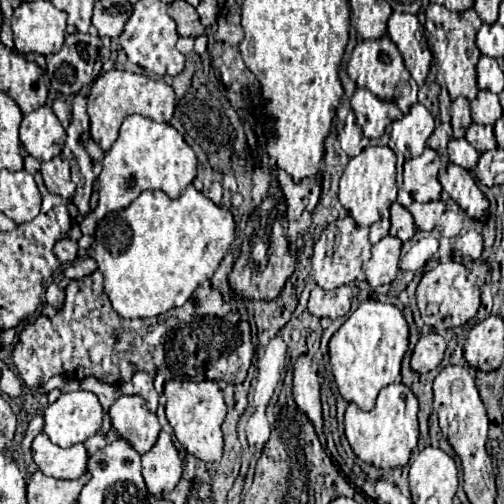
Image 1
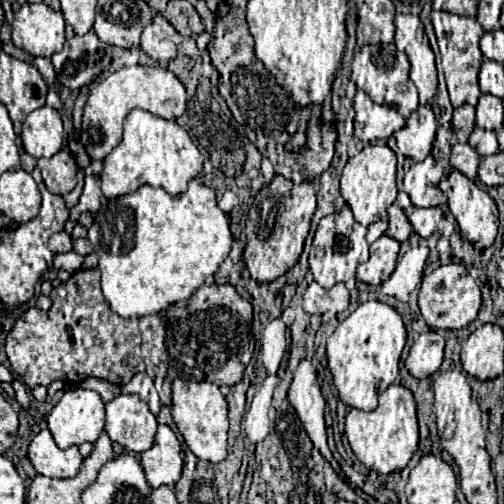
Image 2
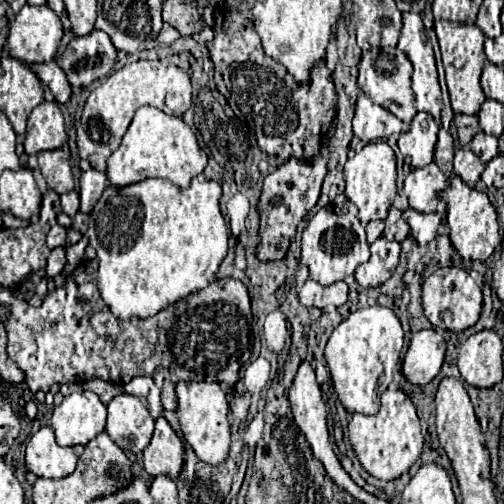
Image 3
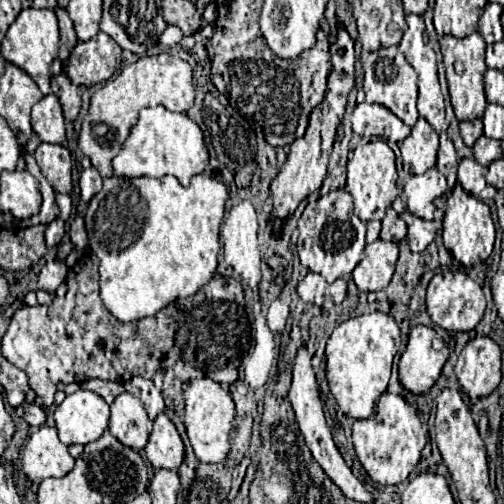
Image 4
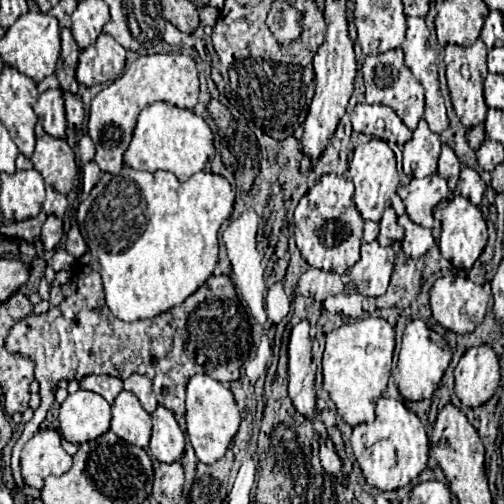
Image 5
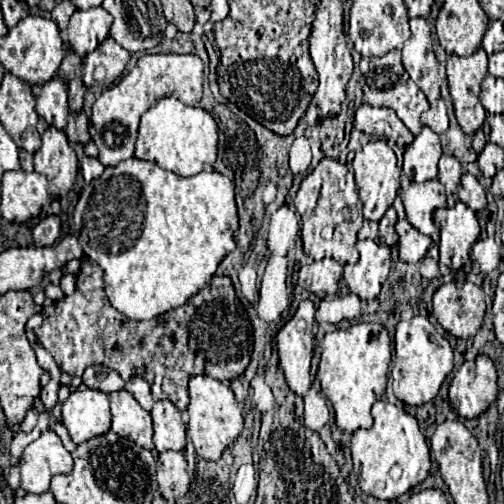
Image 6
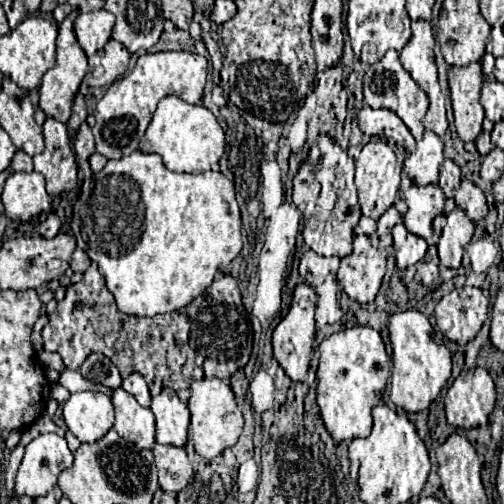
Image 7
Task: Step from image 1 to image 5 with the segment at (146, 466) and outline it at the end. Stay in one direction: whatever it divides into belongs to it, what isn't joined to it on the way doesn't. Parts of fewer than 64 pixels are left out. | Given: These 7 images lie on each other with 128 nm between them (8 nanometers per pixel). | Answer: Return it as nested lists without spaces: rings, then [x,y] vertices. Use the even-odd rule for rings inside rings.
[[[158,406],[152,412],[152,440],[150,440],[150,452],[158,462],[178,462],[184,454],[184,434],[174,418],[174,414]]]

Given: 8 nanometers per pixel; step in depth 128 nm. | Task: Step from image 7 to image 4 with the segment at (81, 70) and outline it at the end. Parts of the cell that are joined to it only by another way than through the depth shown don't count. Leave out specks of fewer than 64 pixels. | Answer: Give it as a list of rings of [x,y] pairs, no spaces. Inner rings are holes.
[[[48,94],[38,104],[34,104],[32,130],[38,134],[40,142],[50,142],[50,144],[64,142],[64,138],[66,138],[64,116],[62,116],[60,102],[54,94]]]

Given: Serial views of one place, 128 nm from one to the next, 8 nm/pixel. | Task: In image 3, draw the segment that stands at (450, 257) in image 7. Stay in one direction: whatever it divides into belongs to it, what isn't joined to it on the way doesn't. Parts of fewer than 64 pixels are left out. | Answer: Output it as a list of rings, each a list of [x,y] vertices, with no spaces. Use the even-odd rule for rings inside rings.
[[[452,176],[446,200],[448,200],[446,220],[450,226],[450,240],[452,240],[454,248],[460,252],[460,256],[464,260],[486,260],[494,252],[496,244],[500,242],[496,210],[490,204],[488,196],[484,192],[478,192],[476,188],[470,188],[468,184],[464,184],[464,180],[460,180],[460,176]]]

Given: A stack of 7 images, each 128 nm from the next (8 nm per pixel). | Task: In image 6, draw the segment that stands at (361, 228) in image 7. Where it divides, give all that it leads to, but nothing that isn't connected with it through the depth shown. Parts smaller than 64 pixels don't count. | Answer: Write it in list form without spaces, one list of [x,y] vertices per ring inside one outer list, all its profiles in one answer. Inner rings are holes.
[[[364,220],[362,230],[358,232],[358,240],[366,240],[366,238],[376,238],[378,236],[378,222],[372,220]]]

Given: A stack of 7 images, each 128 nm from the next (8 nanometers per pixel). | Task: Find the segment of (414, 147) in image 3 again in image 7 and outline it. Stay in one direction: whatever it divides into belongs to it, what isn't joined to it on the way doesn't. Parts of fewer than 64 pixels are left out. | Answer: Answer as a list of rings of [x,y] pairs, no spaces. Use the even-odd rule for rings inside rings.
[[[424,132],[424,138],[418,142],[416,152],[412,152],[404,160],[404,172],[418,186],[436,184],[438,168],[440,168],[442,160],[444,160],[442,140],[434,132]]]

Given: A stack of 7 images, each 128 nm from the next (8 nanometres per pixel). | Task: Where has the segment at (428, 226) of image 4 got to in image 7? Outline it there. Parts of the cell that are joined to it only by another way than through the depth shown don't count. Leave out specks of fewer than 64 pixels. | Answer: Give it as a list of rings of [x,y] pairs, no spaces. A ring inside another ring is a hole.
[[[400,222],[396,228],[392,228],[394,234],[394,250],[396,250],[396,266],[406,268],[416,264],[426,254],[426,240],[408,232],[406,226]]]

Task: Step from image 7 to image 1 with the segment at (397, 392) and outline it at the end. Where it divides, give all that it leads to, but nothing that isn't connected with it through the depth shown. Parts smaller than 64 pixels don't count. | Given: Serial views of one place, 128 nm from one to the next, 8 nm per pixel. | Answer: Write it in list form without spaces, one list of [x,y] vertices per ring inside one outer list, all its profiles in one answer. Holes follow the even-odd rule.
[[[438,332],[422,336],[412,354],[412,370],[424,374],[438,368],[444,358],[444,350],[446,350],[446,340]]]

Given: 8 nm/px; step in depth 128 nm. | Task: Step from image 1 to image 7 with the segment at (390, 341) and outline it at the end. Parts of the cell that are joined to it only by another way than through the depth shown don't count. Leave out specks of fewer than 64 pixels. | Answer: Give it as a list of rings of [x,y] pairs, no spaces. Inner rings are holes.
[[[354,326],[324,338],[318,346],[318,406],[322,420],[336,440],[364,438],[372,432],[370,410],[382,400],[390,376],[390,358],[386,354],[382,336],[370,326]]]

